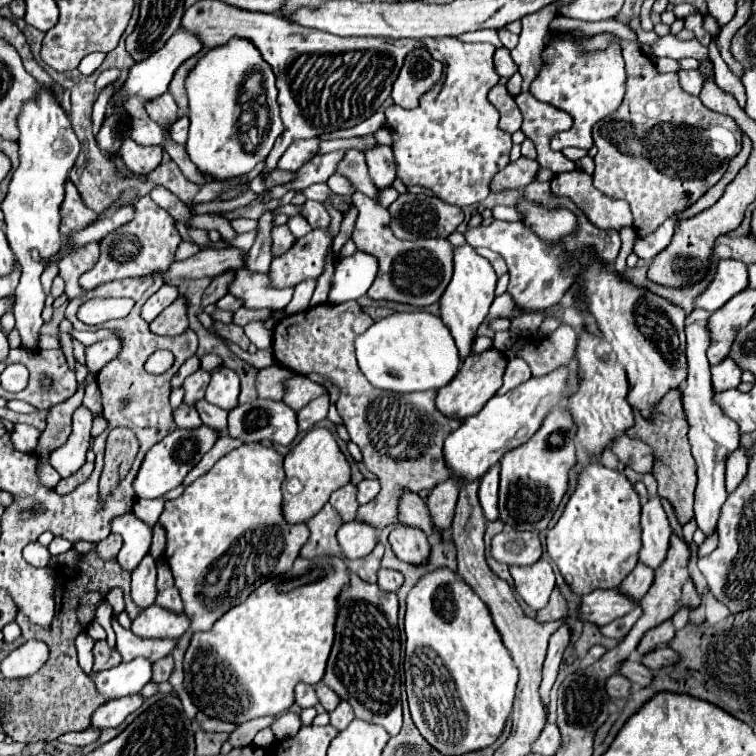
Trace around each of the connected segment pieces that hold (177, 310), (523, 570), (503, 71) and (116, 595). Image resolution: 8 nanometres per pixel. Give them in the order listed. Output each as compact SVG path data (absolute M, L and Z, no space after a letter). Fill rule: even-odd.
M184 295L178 297L176 303L172 303L156 321L150 323L150 331L154 335L166 335L166 337L176 337L182 335L188 329L188 317L186 317L186 299ZM180 331L180 333L174 333Z
M540 559L534 565L528 567L518 567L512 565L510 573L514 577L514 587L516 593L532 607L532 609L542 609L548 603L548 597L554 589L554 571L548 561Z
M506 47L496 49L496 55L494 55L494 71L500 77L504 77L504 79L510 79L518 71L518 65L512 61L510 51Z
M120 588L110 590L105 600L112 606L115 616L124 610L123 592Z

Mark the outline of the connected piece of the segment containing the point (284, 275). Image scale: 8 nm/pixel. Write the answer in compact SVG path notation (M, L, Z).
M314 229L306 237L298 239L292 249L273 259L269 273L272 285L296 287L300 281L324 273L328 249L332 245L330 229Z

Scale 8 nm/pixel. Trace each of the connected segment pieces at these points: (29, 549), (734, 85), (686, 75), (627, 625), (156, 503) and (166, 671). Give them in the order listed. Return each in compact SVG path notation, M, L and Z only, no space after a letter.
M38 541L28 544L23 549L24 559L36 568L44 568L48 565L51 555L48 549L42 546Z
M716 41L710 43L710 53L712 53L712 62L717 85L723 91L733 95L740 107L744 109L746 104L745 88L739 78L730 71L722 57L720 57L718 47L716 47Z
M680 69L678 71L678 77L680 77L680 85L690 95L700 95L702 85L706 83L706 75L700 73L700 71L684 71L684 69Z
M634 607L630 613L626 613L624 617L618 617L618 619L614 619L612 623L608 623L608 625L604 625L604 627L600 627L600 633L604 635L604 637L612 637L612 639L622 639L630 629L632 629L632 625L636 623L636 619L640 617L640 607Z
M160 497L160 499L152 499L152 501L146 501L146 499L138 499L134 503L134 515L138 519L146 519L148 525L156 525L162 509L164 509L164 503L166 499Z
M168 657L168 659L160 659L154 663L154 675L152 675L152 681L156 683L162 683L162 681L168 681L170 675L174 671L174 659Z

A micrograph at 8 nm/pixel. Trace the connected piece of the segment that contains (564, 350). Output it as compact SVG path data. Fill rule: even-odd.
M560 325L556 331L549 336L547 341L528 341L528 345L518 353L524 361L528 361L532 375L546 375L562 365L568 365L572 361L572 355L576 349L578 335L570 325Z

